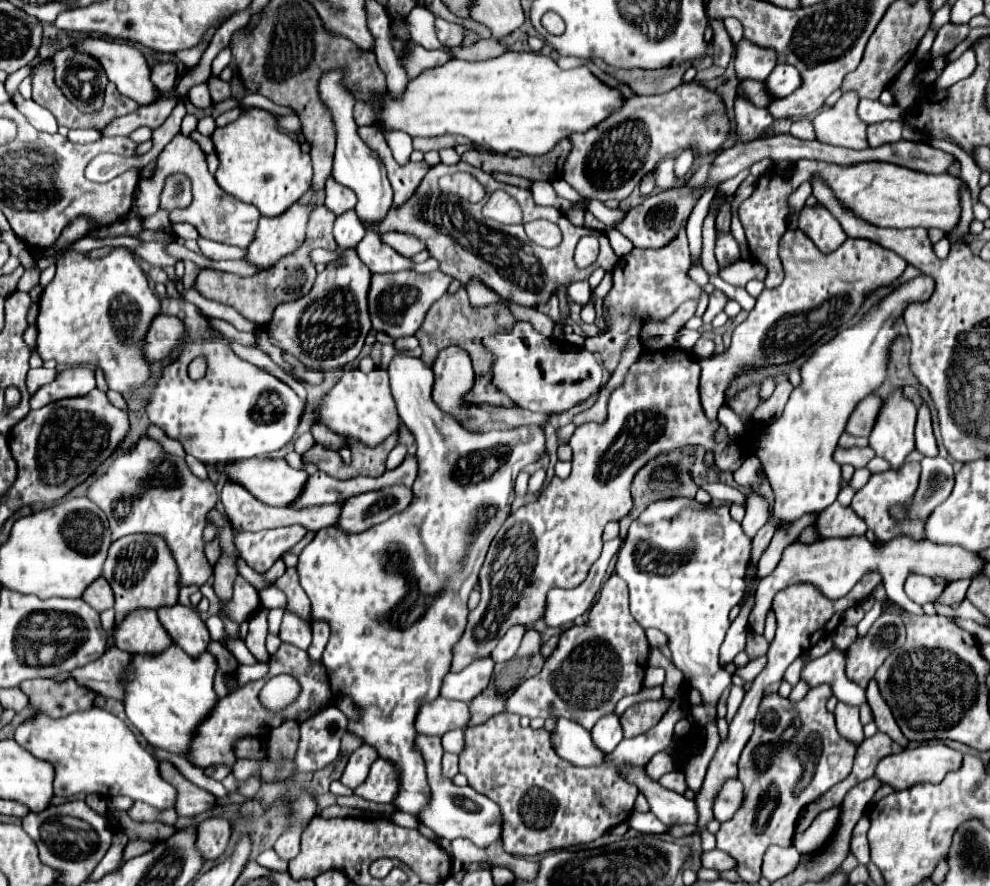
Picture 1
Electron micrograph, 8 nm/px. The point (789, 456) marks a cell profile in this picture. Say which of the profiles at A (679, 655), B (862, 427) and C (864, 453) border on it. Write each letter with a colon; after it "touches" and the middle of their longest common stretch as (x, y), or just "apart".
A: touches (746, 564)
B: touches (855, 408)
C: touches (834, 459)

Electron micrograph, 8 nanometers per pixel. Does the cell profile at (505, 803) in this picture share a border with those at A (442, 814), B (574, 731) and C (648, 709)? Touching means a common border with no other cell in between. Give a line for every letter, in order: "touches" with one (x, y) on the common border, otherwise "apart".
A: touches (497, 805)
B: touches (571, 762)
C: touches (652, 727)

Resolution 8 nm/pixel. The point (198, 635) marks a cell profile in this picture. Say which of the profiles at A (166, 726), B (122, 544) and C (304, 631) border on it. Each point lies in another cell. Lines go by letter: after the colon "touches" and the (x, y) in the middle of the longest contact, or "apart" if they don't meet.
A: touches (187, 652)
B: touches (167, 607)
C: apart

